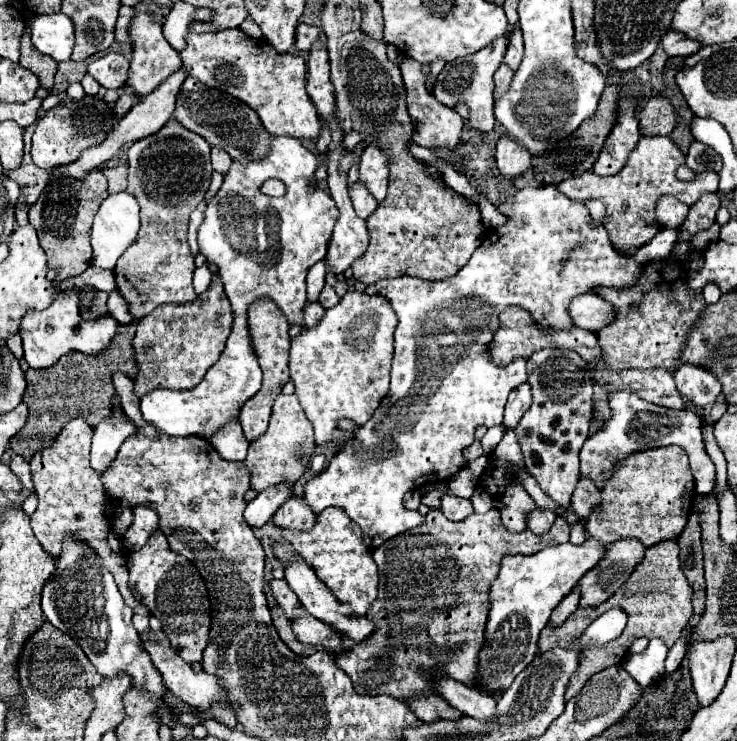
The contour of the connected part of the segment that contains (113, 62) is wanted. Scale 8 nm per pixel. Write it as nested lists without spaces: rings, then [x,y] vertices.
[[[109,52],[89,64],[87,74],[93,76],[103,88],[121,88],[127,82],[129,72],[129,58],[123,54]]]

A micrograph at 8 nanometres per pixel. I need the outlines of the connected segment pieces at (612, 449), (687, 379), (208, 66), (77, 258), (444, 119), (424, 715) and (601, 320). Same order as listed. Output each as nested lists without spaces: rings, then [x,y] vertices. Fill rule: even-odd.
[[[629,390],[615,392],[609,396],[609,406],[611,406],[611,418],[607,424],[589,436],[583,444],[580,458],[580,475],[591,478],[593,484],[603,490],[605,482],[611,478],[615,468],[631,454],[643,452],[649,448],[659,448],[659,446],[669,446],[669,444],[679,444],[691,458],[691,470],[695,482],[695,492],[699,494],[709,494],[713,492],[715,486],[715,466],[711,458],[705,452],[705,444],[701,438],[701,416],[691,410],[669,410],[663,406],[653,406],[645,400],[641,400],[635,392],[631,394]]]
[[[683,364],[675,372],[675,384],[681,396],[689,398],[699,408],[713,404],[721,394],[721,384],[715,378],[715,374],[695,364]]]
[[[223,30],[215,34],[187,34],[187,46],[181,52],[183,68],[199,82],[219,88],[249,104],[271,134],[285,134],[297,140],[317,140],[321,122],[317,108],[305,92],[305,62],[299,56],[279,56],[265,40],[249,38],[243,30]]]
[[[101,170],[89,172],[83,180],[53,178],[41,192],[37,204],[29,210],[29,222],[35,226],[39,242],[47,254],[47,268],[57,270],[55,288],[67,278],[83,274],[91,266],[91,226],[99,204],[109,196],[107,180]]]
[[[403,58],[401,74],[403,74],[403,80],[405,80],[405,90],[407,90],[407,110],[409,110],[411,120],[415,122],[413,142],[421,144],[425,148],[449,148],[449,150],[453,150],[459,144],[459,140],[461,140],[463,118],[453,108],[447,108],[445,104],[439,104],[427,92],[427,88],[425,88],[427,74],[423,74],[419,62],[415,62],[411,58]]]
[[[415,696],[415,700],[403,700],[411,712],[423,722],[437,722],[437,720],[457,720],[463,714],[451,706],[441,696]]]
[[[583,294],[571,302],[569,314],[571,314],[575,326],[597,332],[599,328],[603,328],[605,324],[611,324],[615,320],[617,310],[607,300],[603,302],[603,298],[599,294],[597,296]]]

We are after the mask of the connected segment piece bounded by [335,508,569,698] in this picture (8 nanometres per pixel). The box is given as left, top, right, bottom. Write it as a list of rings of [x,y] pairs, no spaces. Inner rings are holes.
[[[493,508],[489,510],[487,514],[471,514],[469,518],[465,518],[463,522],[449,522],[445,518],[427,518],[423,520],[423,524],[419,524],[419,528],[413,528],[409,532],[403,532],[391,540],[387,540],[385,544],[381,544],[381,548],[377,548],[373,552],[373,558],[375,558],[375,564],[379,566],[379,596],[377,600],[371,604],[369,612],[367,612],[367,618],[371,622],[375,622],[375,632],[367,638],[367,644],[355,644],[353,648],[349,648],[347,652],[335,656],[335,666],[339,666],[353,682],[353,688],[355,692],[361,692],[363,696],[393,696],[393,698],[411,698],[415,694],[433,694],[433,688],[429,686],[429,678],[445,678],[445,676],[451,676],[467,686],[475,686],[475,674],[477,674],[477,656],[479,656],[479,650],[483,646],[483,632],[485,632],[485,622],[487,622],[487,614],[489,614],[489,602],[487,602],[487,594],[489,594],[489,588],[493,584],[493,580],[497,578],[499,574],[499,564],[501,564],[501,558],[505,554],[535,554],[539,550],[543,550],[545,546],[551,546],[551,544],[563,544],[569,540],[569,526],[557,518],[553,528],[543,534],[543,536],[535,536],[531,530],[525,530],[521,534],[511,534],[503,528],[501,524],[501,516],[499,516],[499,510]],[[423,664],[423,676],[417,672],[417,666]]]

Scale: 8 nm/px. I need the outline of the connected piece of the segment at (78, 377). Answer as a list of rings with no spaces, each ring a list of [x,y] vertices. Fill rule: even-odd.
[[[137,320],[131,326],[119,326],[117,336],[113,338],[107,352],[87,358],[81,366],[59,366],[59,362],[47,370],[33,370],[27,372],[27,390],[23,402],[29,406],[29,418],[25,428],[11,440],[11,450],[31,462],[35,452],[51,446],[51,440],[65,428],[67,420],[75,416],[83,416],[83,420],[95,428],[99,420],[107,420],[111,412],[111,396],[115,394],[113,388],[113,372],[115,368],[123,370],[127,376],[137,374],[137,364],[133,362],[133,336],[135,336]]]

